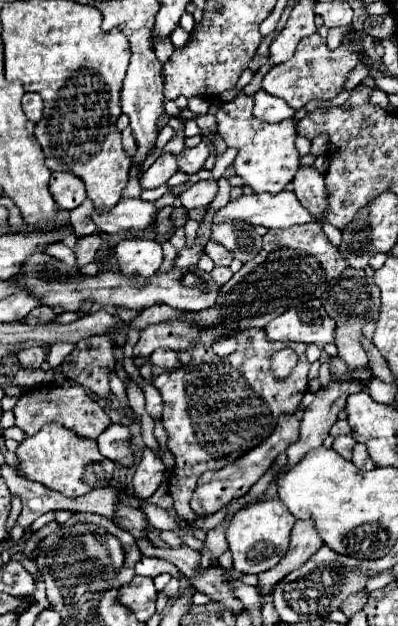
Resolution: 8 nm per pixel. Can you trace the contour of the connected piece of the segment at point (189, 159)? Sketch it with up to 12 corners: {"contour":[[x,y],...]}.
{"contour":[[205,143],[177,157],[179,169],[197,173],[209,151]]}

